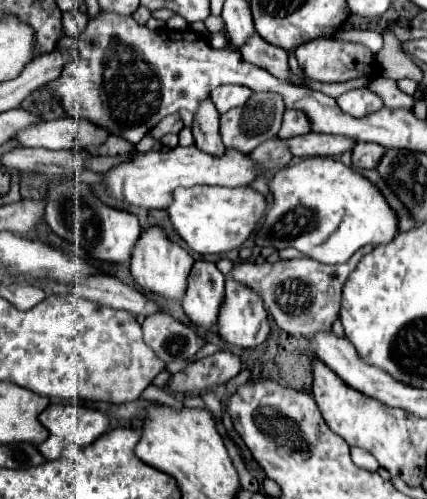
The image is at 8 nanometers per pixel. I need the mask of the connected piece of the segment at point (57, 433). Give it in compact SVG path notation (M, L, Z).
M51 403L39 415L39 421L49 431L47 441L39 447L45 459L61 457L63 449L71 443L87 447L109 429L105 413L71 403Z

